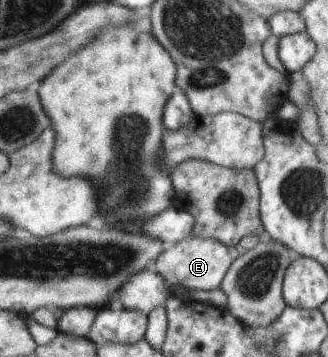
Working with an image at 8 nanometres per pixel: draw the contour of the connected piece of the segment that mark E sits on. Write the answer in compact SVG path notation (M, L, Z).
M189 235L175 244L167 244L164 253L161 253L155 261L155 270L166 280L168 284L189 289L217 290L221 289L225 273L232 258L227 254L225 243L208 236Z

